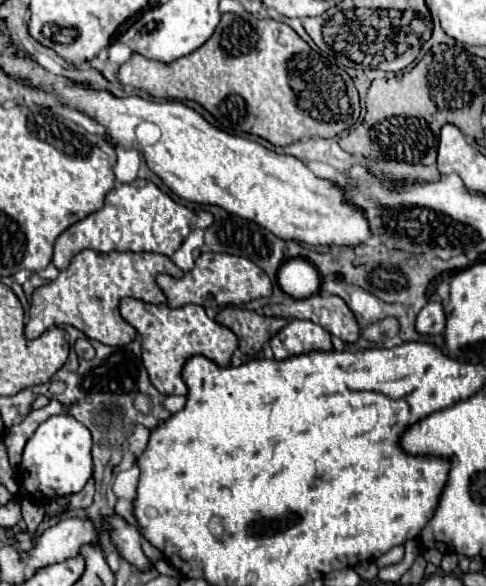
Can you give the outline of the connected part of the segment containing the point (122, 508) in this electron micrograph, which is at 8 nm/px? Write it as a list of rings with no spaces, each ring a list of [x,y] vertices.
[[[118,499],[118,503],[116,503],[116,513],[118,513],[128,525],[132,525],[134,529],[138,529],[138,521],[136,521],[136,517],[134,517],[134,505],[132,505],[132,501]]]

